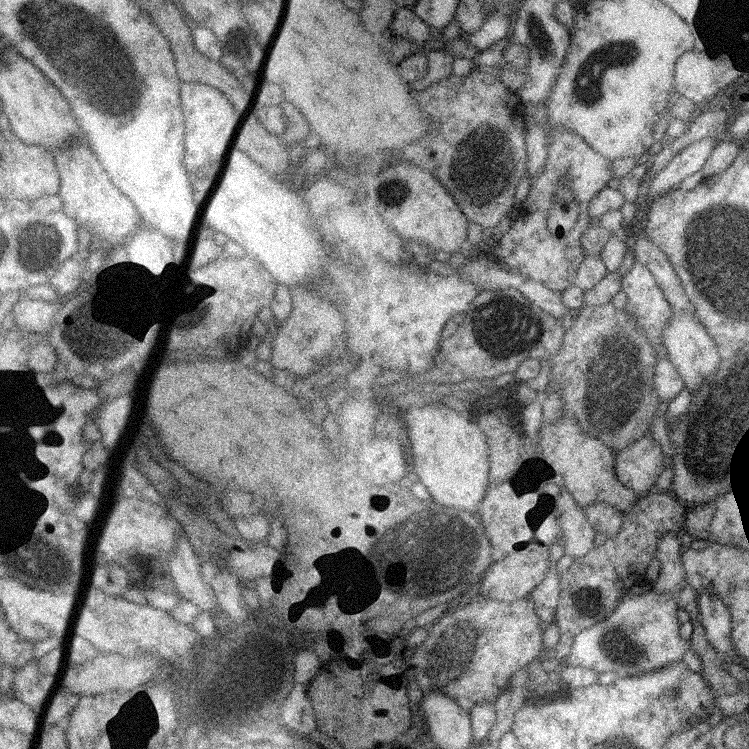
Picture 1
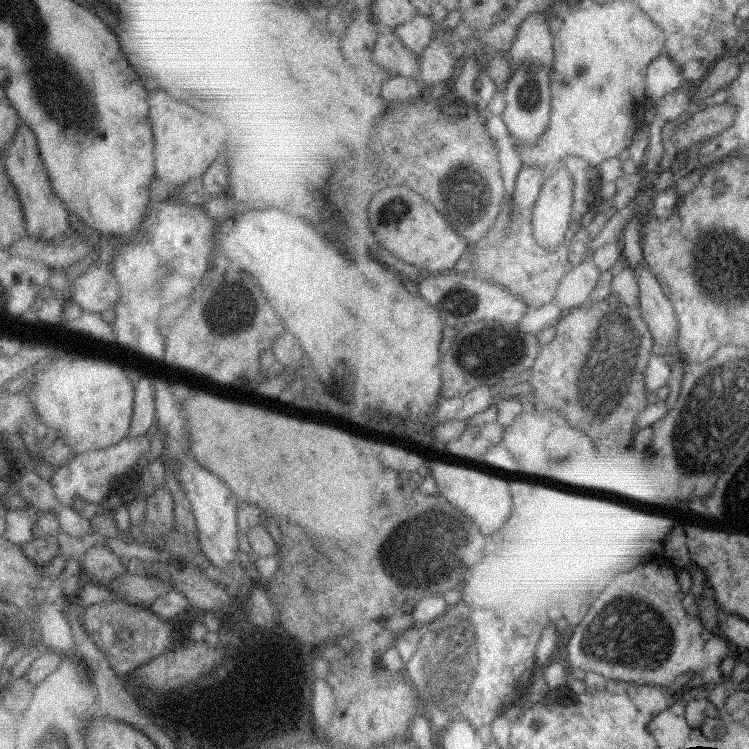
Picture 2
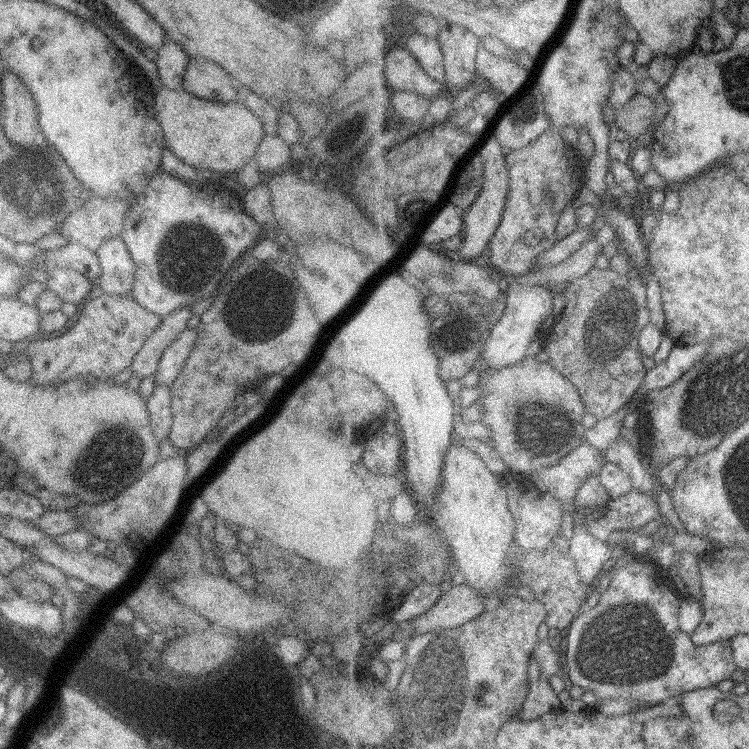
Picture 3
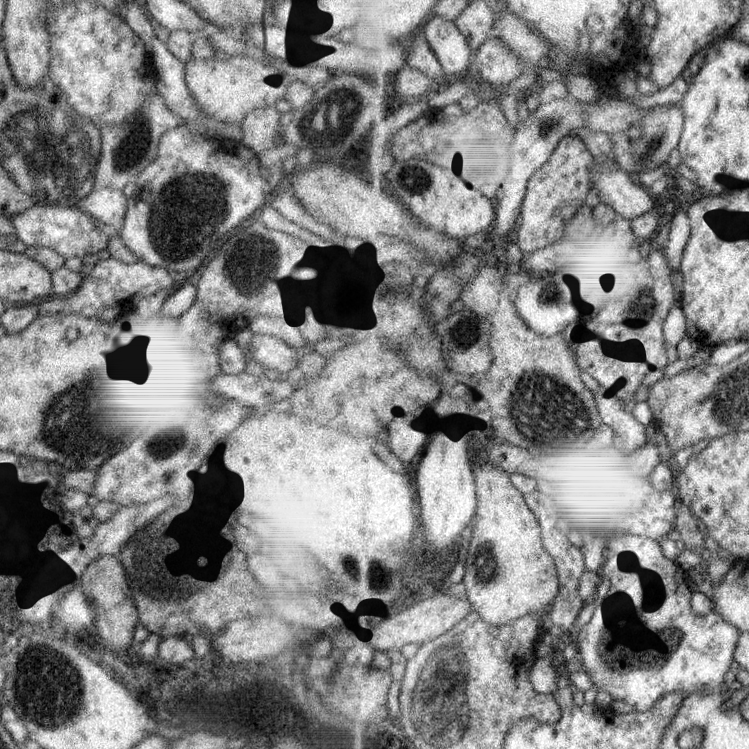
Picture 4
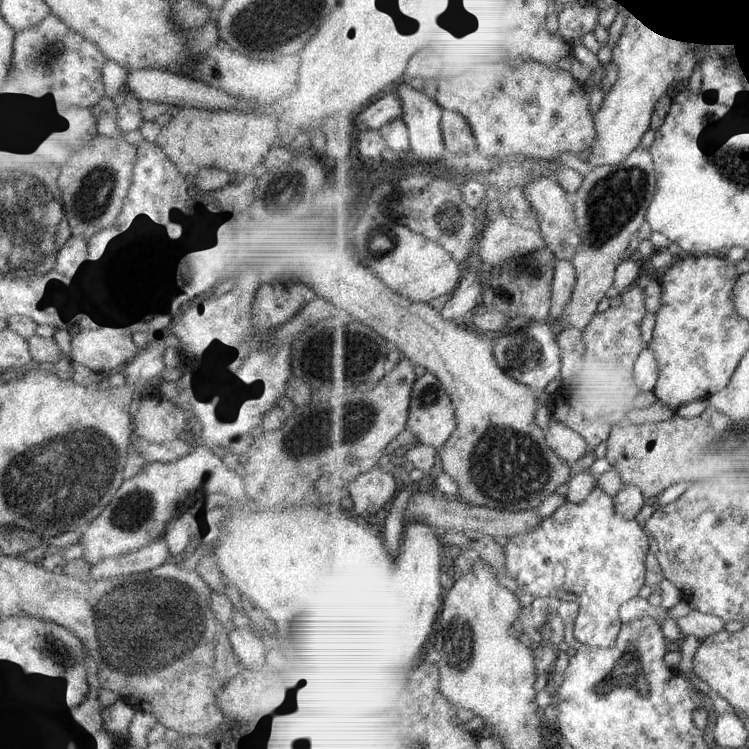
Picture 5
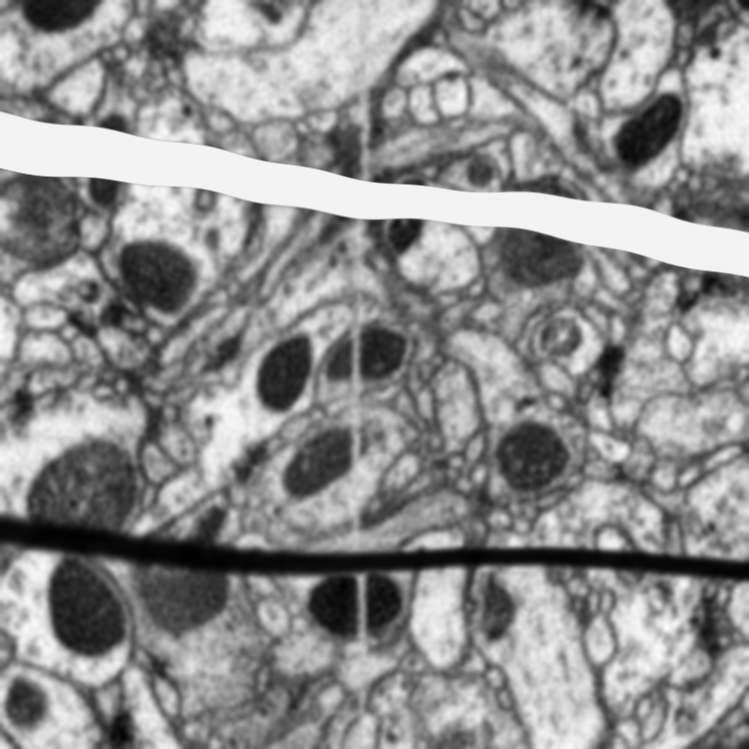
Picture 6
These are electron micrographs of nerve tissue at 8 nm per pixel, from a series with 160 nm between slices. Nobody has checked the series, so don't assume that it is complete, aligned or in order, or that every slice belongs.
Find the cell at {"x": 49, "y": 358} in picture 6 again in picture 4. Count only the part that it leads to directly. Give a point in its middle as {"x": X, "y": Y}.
{"x": 16, "y": 279}

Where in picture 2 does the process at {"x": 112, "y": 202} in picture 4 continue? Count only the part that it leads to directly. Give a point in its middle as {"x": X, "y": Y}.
{"x": 95, "y": 290}

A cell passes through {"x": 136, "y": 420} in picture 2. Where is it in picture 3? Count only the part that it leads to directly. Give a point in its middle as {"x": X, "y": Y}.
{"x": 158, "y": 407}

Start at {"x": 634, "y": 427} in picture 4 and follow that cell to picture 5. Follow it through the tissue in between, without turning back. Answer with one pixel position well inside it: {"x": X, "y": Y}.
{"x": 569, "y": 445}

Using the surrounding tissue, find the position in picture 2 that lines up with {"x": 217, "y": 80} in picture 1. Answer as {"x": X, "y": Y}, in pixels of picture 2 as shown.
{"x": 180, "y": 95}

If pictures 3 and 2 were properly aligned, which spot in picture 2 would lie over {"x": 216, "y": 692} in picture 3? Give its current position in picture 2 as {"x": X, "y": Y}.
{"x": 236, "y": 693}

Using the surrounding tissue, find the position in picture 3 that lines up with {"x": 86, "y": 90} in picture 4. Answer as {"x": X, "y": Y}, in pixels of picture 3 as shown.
{"x": 74, "y": 123}

